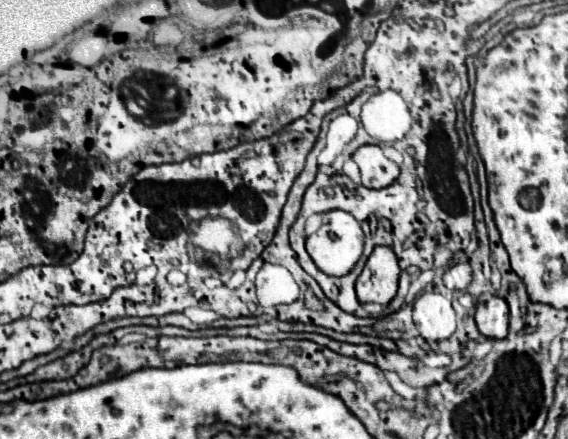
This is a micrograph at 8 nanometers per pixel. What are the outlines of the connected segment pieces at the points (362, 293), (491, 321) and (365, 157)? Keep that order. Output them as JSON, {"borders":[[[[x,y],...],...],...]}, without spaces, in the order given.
{"borders":[[[[376,246],[356,280],[356,296],[364,302],[388,304],[398,290],[400,266],[390,246]]],[[[490,296],[476,306],[476,326],[486,338],[504,338],[508,334],[508,304],[500,296]]],[[[360,146],[360,148],[354,152],[352,158],[354,158],[354,162],[356,162],[358,168],[360,168],[362,184],[364,184],[366,188],[386,188],[386,186],[390,186],[390,184],[398,178],[398,166],[384,156],[384,152],[382,152],[380,146]]]]}

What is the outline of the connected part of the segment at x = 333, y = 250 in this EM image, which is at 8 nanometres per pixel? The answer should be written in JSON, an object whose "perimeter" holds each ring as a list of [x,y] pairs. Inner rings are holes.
{"perimeter":[[[330,210],[330,212],[322,214],[322,226],[306,238],[306,250],[308,250],[310,258],[314,260],[314,264],[324,274],[346,276],[354,268],[358,258],[362,256],[362,248],[364,248],[362,236],[364,236],[364,232],[352,214],[348,214],[344,210]]]}

